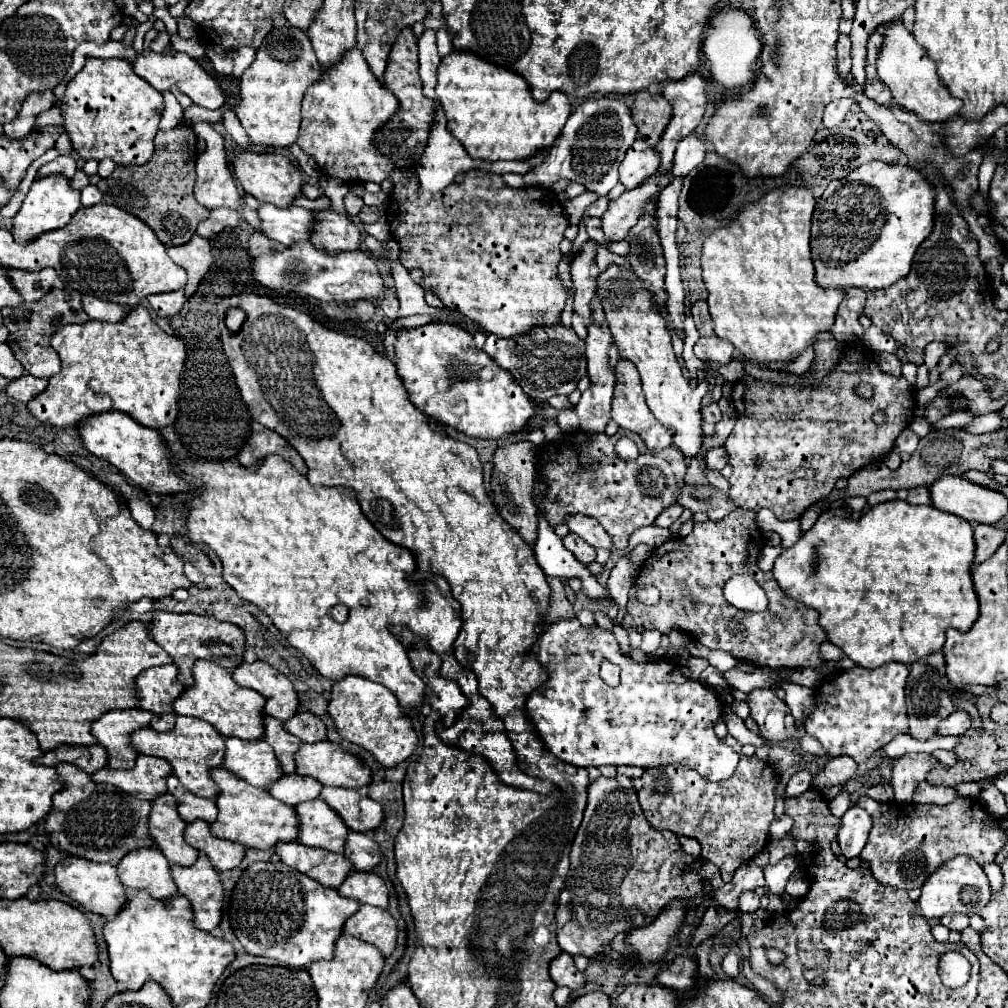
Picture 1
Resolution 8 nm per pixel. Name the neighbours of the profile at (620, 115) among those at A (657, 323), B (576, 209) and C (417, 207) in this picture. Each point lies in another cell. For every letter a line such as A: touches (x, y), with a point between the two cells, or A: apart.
A: apart
B: touches (593, 192)
C: touches (538, 186)

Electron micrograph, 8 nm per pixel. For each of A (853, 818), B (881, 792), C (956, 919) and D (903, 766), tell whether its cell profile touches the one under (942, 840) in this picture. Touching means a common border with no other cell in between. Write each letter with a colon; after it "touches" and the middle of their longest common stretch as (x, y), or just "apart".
A: touches (870, 826)
B: touches (878, 800)
C: apart
D: touches (902, 803)

